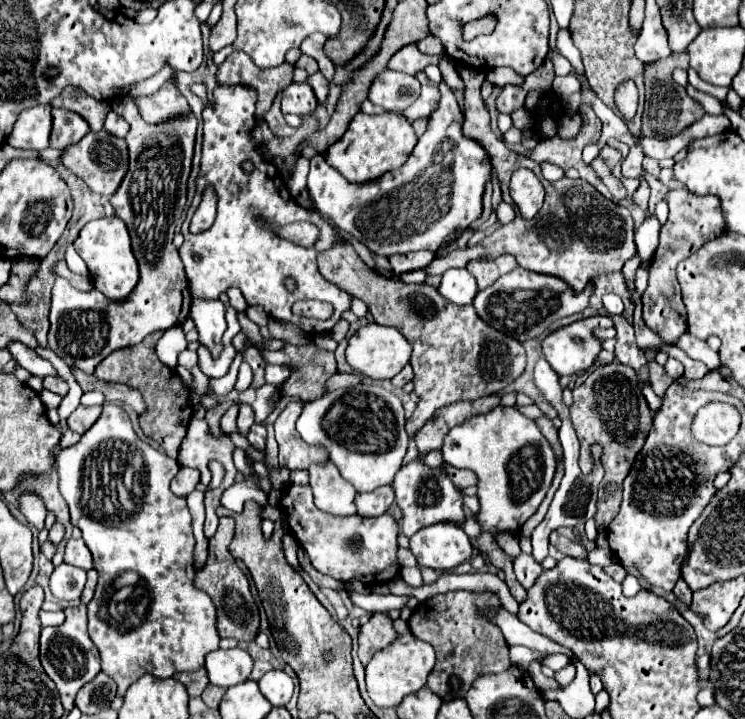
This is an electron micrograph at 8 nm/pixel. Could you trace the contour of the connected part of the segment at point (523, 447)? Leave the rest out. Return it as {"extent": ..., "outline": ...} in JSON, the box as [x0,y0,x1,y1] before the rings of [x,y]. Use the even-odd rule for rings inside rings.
{"extent":[442,406,556,534],"outline":[[[496,406],[492,412],[472,416],[452,428],[444,438],[442,454],[444,462],[450,466],[476,472],[480,500],[478,524],[492,534],[498,530],[518,532],[538,510],[556,472],[556,460],[548,440],[538,426],[518,410],[518,406]]]}

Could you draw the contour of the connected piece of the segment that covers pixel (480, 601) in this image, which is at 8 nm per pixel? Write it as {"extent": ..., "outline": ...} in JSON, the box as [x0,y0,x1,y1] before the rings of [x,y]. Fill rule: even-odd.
{"extent":[408,592,510,700],"outline":[[[446,592],[422,602],[408,620],[416,638],[432,644],[436,650],[436,666],[428,676],[428,688],[442,700],[464,698],[470,684],[482,674],[496,674],[510,668],[506,644],[500,628],[484,614],[502,608],[500,598],[492,592]],[[462,616],[462,620],[460,620]],[[450,620],[450,622],[448,622]]]}

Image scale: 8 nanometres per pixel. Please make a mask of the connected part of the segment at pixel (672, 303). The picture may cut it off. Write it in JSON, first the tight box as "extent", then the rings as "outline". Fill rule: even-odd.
{"extent":[641,190,724,344],"outline":[[[670,190],[666,196],[670,216],[668,222],[662,226],[660,232],[660,244],[650,264],[650,276],[646,292],[642,294],[641,301],[644,304],[644,322],[658,332],[668,344],[674,344],[680,334],[688,330],[686,324],[686,310],[682,296],[675,296],[680,293],[681,288],[676,277],[676,266],[678,262],[692,256],[706,240],[712,240],[714,236],[724,232],[724,220],[720,212],[720,200],[716,196],[694,196],[688,190]]]}

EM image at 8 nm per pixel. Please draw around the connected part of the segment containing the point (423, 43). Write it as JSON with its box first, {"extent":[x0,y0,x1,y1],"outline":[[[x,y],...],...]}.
{"extent":[416,34,444,56],"outline":[[[428,34],[428,36],[426,36],[424,40],[420,40],[416,46],[418,46],[420,52],[424,52],[424,54],[438,54],[438,56],[444,54],[444,48],[442,48],[440,40],[438,40],[436,36],[432,36],[432,34]]]}

